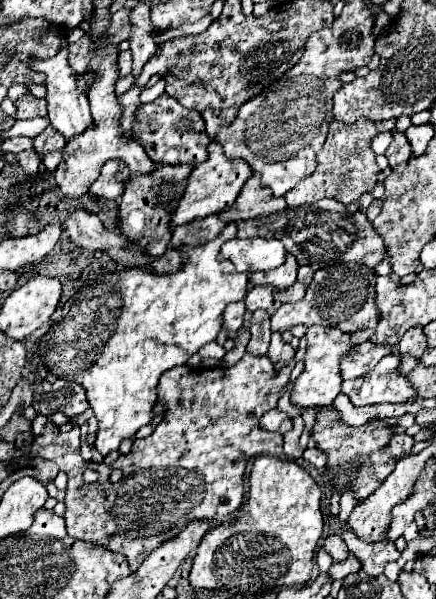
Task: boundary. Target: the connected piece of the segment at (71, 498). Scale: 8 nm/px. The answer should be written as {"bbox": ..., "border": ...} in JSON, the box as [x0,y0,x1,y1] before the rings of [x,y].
{"bbox":[32,354,294,570],"border":[[[244,354],[244,358],[228,368],[190,368],[190,366],[178,366],[160,376],[158,384],[158,396],[160,402],[166,402],[168,412],[164,422],[156,426],[156,430],[148,438],[134,440],[132,452],[122,454],[116,460],[116,468],[122,470],[120,482],[110,482],[110,472],[100,476],[96,482],[88,484],[84,482],[82,474],[90,464],[86,464],[80,456],[81,433],[80,426],[74,425],[72,430],[58,434],[56,442],[38,448],[32,446],[32,452],[36,456],[42,456],[46,460],[52,460],[60,466],[62,472],[68,474],[68,486],[66,486],[66,528],[68,534],[86,540],[90,544],[104,546],[112,552],[120,552],[126,556],[130,570],[138,570],[138,566],[144,562],[144,558],[156,550],[160,544],[172,540],[186,528],[192,520],[212,520],[220,522],[224,516],[232,514],[244,500],[244,472],[250,458],[256,454],[282,454],[284,436],[278,432],[268,432],[260,428],[260,418],[266,410],[276,408],[280,390],[290,380],[290,370],[294,368],[294,360],[284,366],[278,374],[274,372],[274,362],[270,356],[254,356]]]}

